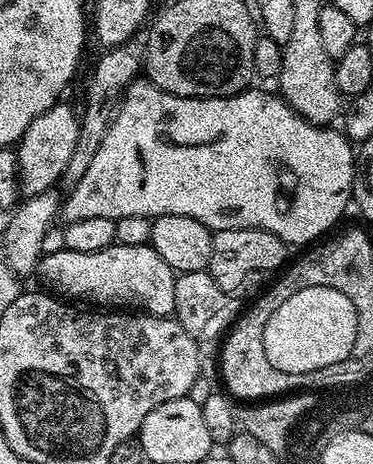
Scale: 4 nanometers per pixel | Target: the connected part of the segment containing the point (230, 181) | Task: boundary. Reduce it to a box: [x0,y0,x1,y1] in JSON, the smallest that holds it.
[61,81,357,243]

